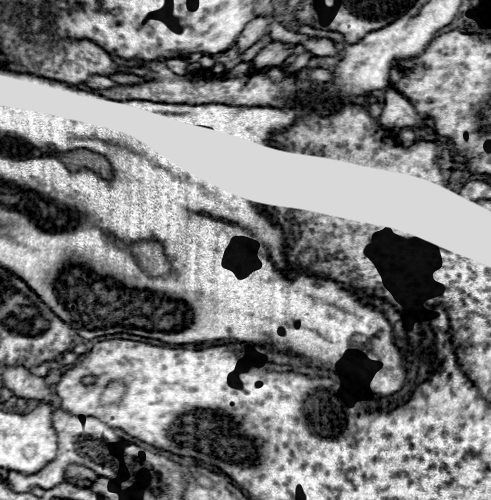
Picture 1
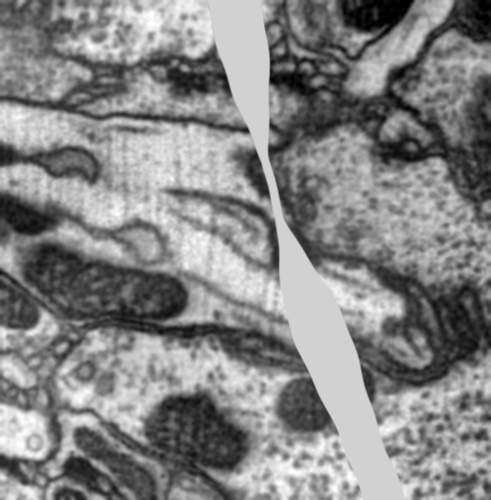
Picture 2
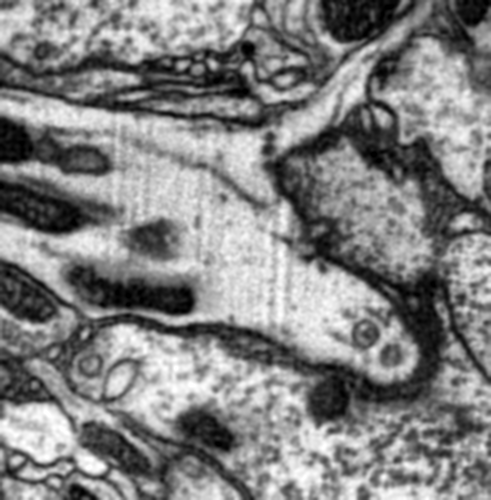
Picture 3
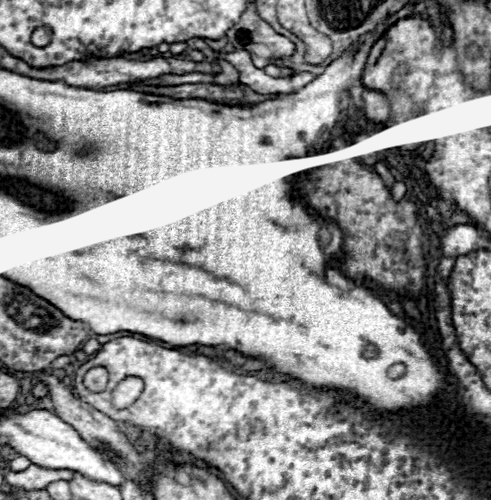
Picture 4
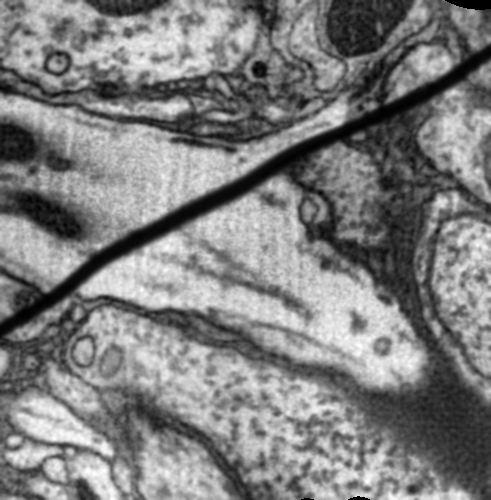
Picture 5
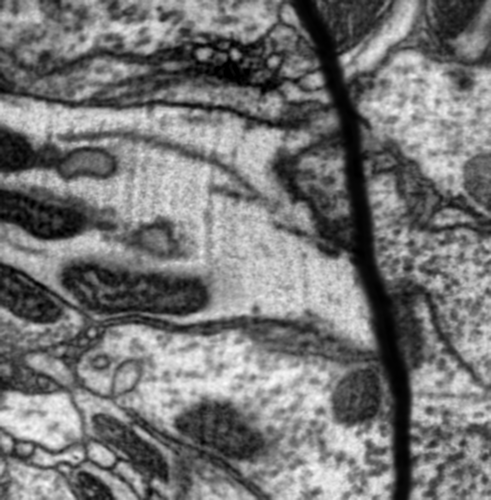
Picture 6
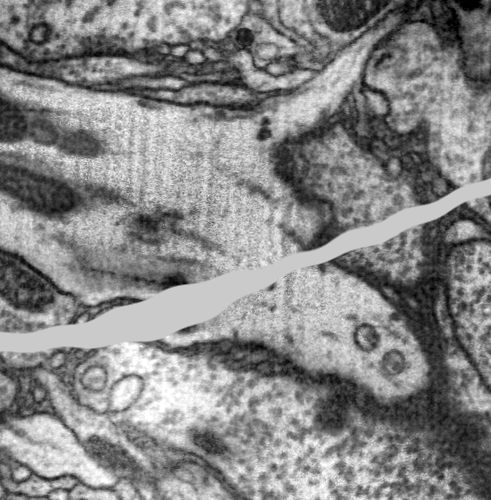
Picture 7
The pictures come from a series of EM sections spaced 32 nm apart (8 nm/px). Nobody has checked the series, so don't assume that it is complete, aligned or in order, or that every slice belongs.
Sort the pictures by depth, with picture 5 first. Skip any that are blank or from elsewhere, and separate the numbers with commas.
5, 4, 7, 3, 6, 1, 2

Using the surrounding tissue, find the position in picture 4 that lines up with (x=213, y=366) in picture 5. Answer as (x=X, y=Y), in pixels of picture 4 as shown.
(x=235, y=396)

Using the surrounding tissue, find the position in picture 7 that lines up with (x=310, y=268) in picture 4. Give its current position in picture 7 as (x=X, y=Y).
(x=302, y=243)

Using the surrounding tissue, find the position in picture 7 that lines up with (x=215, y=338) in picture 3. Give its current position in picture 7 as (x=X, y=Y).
(x=219, y=353)

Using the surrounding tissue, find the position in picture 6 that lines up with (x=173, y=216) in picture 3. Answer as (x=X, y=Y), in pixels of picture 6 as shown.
(x=180, y=214)

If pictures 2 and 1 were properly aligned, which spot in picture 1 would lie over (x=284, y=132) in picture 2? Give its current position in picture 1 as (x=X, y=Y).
(x=287, y=111)

